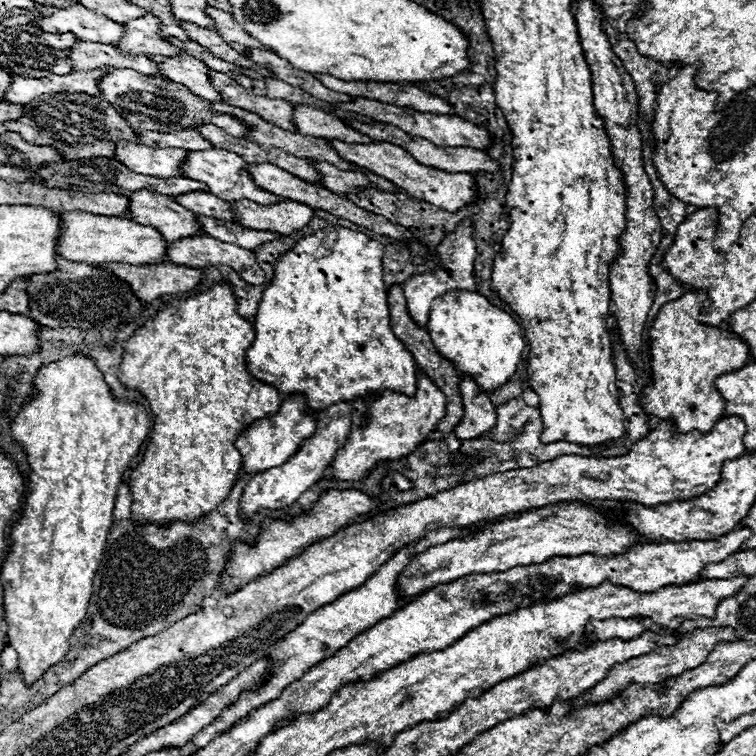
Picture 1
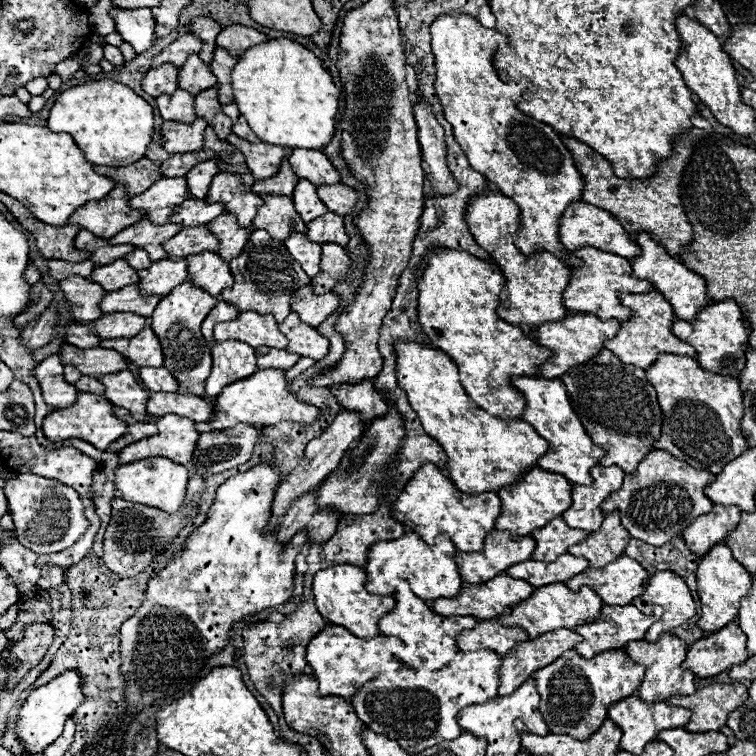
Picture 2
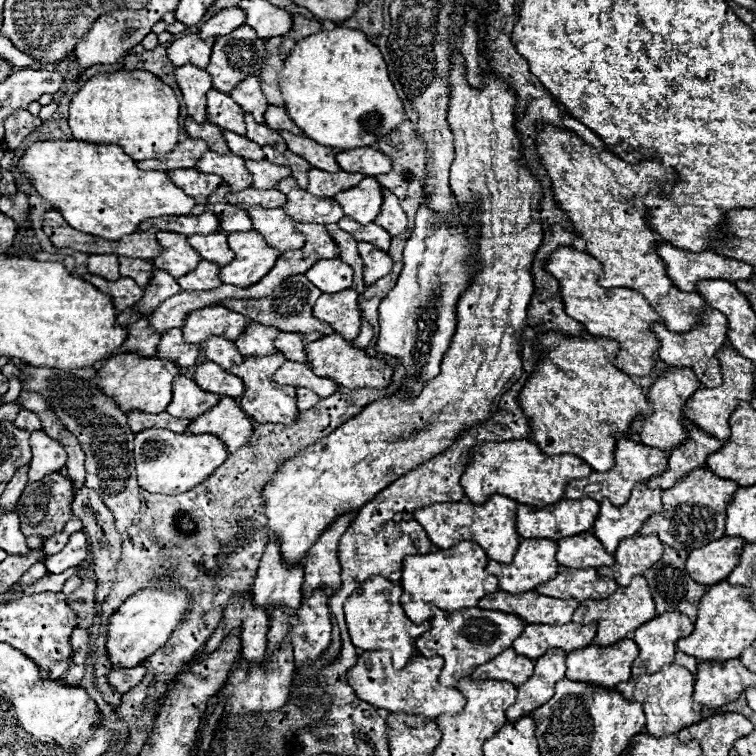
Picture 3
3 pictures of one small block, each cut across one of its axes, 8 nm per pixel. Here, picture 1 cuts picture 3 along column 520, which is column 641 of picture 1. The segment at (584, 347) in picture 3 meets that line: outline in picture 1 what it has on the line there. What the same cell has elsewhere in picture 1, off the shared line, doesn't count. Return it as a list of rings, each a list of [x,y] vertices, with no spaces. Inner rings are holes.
[[[688,292],[680,296],[680,300],[672,300],[664,304],[664,308],[658,312],[656,320],[652,322],[648,330],[650,338],[650,372],[652,372],[652,382],[640,392],[640,406],[644,406],[644,412],[650,416],[656,416],[660,420],[672,420],[678,432],[692,432],[698,430],[702,434],[710,432],[714,424],[718,422],[724,400],[720,392],[714,388],[714,380],[720,374],[732,372],[742,368],[748,362],[748,346],[740,342],[738,336],[732,336],[732,332],[720,330],[720,328],[704,328],[698,320],[700,308],[704,302],[702,292]]]

